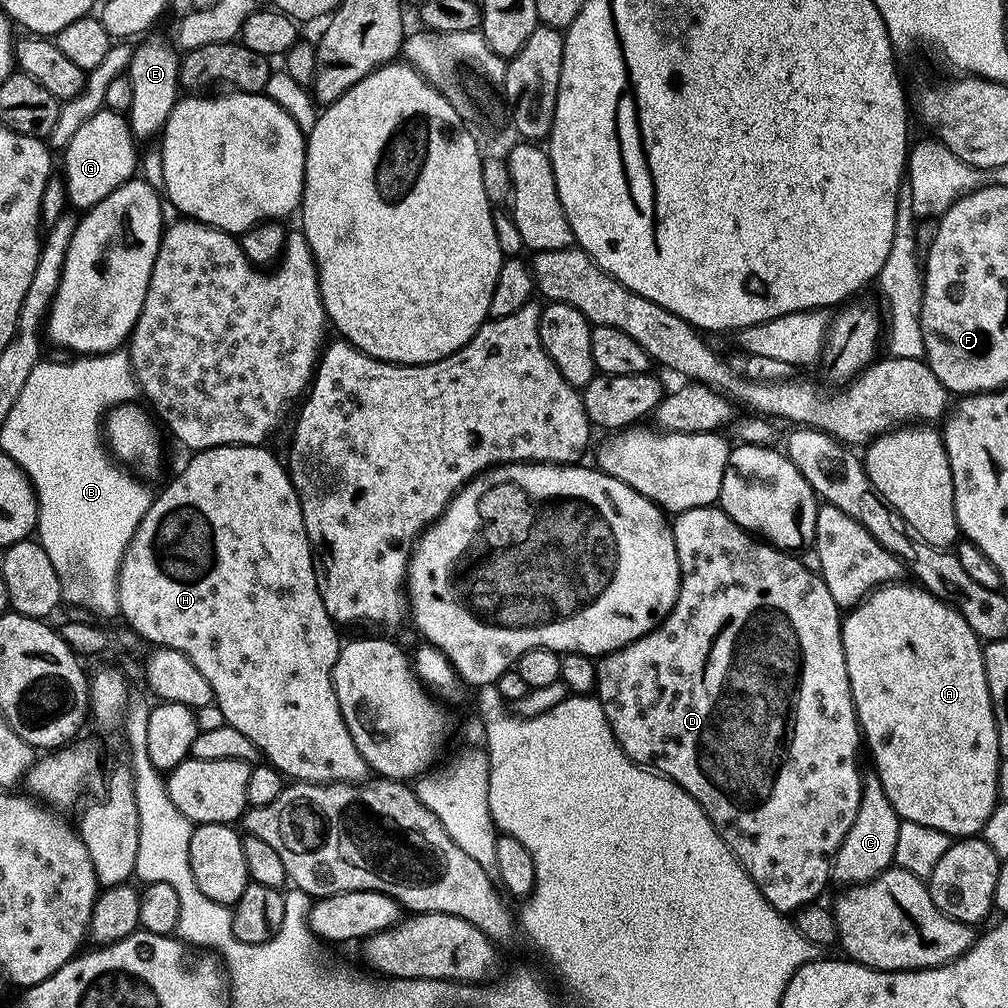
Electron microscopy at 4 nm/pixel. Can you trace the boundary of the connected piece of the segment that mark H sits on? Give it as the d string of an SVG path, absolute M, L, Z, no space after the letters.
M231 444L207 448L205 452L189 455L188 465L165 486L155 493L150 507L142 518L138 530L121 558L120 570L117 574L117 596L119 615L123 623L140 636L141 641L152 643L152 646L178 650L178 654L186 654L194 666L210 682L212 698L222 710L225 724L234 726L241 734L246 734L256 747L257 753L273 768L280 771L289 781L306 784L359 784L367 781L370 769L366 758L358 754L358 746L354 746L354 738L350 738L350 730L342 718L342 710L338 706L338 698L332 685L332 671L342 647L342 639L336 631L338 625L326 610L324 599L320 593L318 568L314 563L312 543L306 534L306 522L302 518L302 506L292 485L292 477L283 459L279 460L268 446L255 444Z

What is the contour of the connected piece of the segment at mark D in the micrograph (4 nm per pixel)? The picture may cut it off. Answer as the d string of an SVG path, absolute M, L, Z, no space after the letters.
M709 506L701 508L686 509L679 513L671 521L672 537L674 538L674 546L678 554L678 566L680 567L680 589L678 590L678 598L674 602L674 606L670 610L670 614L660 623L655 630L647 632L642 638L635 640L633 644L622 646L618 650L608 652L605 656L599 657L595 661L596 666L596 685L595 695L600 701L602 710L606 714L606 718L610 722L610 730L614 734L614 738L620 743L620 748L628 755L634 763L646 768L651 768L660 773L661 776L667 776L669 780L674 781L678 786L682 786L682 790L686 790L686 794L690 794L690 798L694 798L694 802L698 802L698 806L702 806L702 810L710 818L710 822L718 830L718 834L726 842L726 846L730 846L730 850L738 858L738 862L746 870L746 874L750 874L750 878L754 882L754 886L758 886L758 890L766 898L766 902L770 902L770 906L774 906L774 910L785 914L795 914L798 909L803 908L806 904L811 904L817 899L816 896L823 890L827 884L830 884L832 874L832 861L836 858L836 848L842 846L843 839L846 838L847 831L854 823L856 813L858 813L859 800L862 798L864 785L862 783L862 775L860 776L860 764L856 761L856 751L862 748L862 733L856 718L856 707L852 701L852 691L850 690L850 678L846 670L846 658L844 657L844 647L842 646L842 634L840 626L842 623L842 609L834 602L834 598L830 598L830 590L826 590L826 582L815 571L812 572L799 559L799 555L790 552L781 552L779 548L773 548L771 544L747 533L744 529L730 519L724 509L719 506Z

